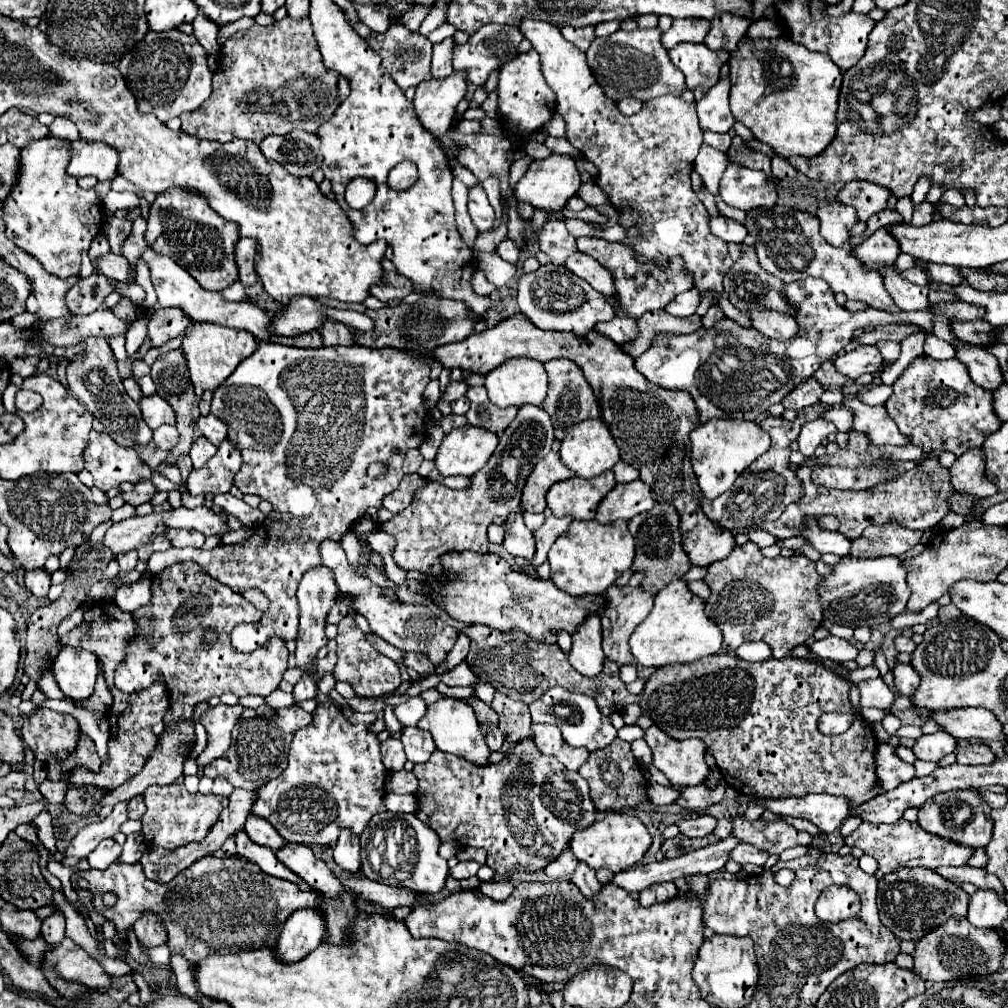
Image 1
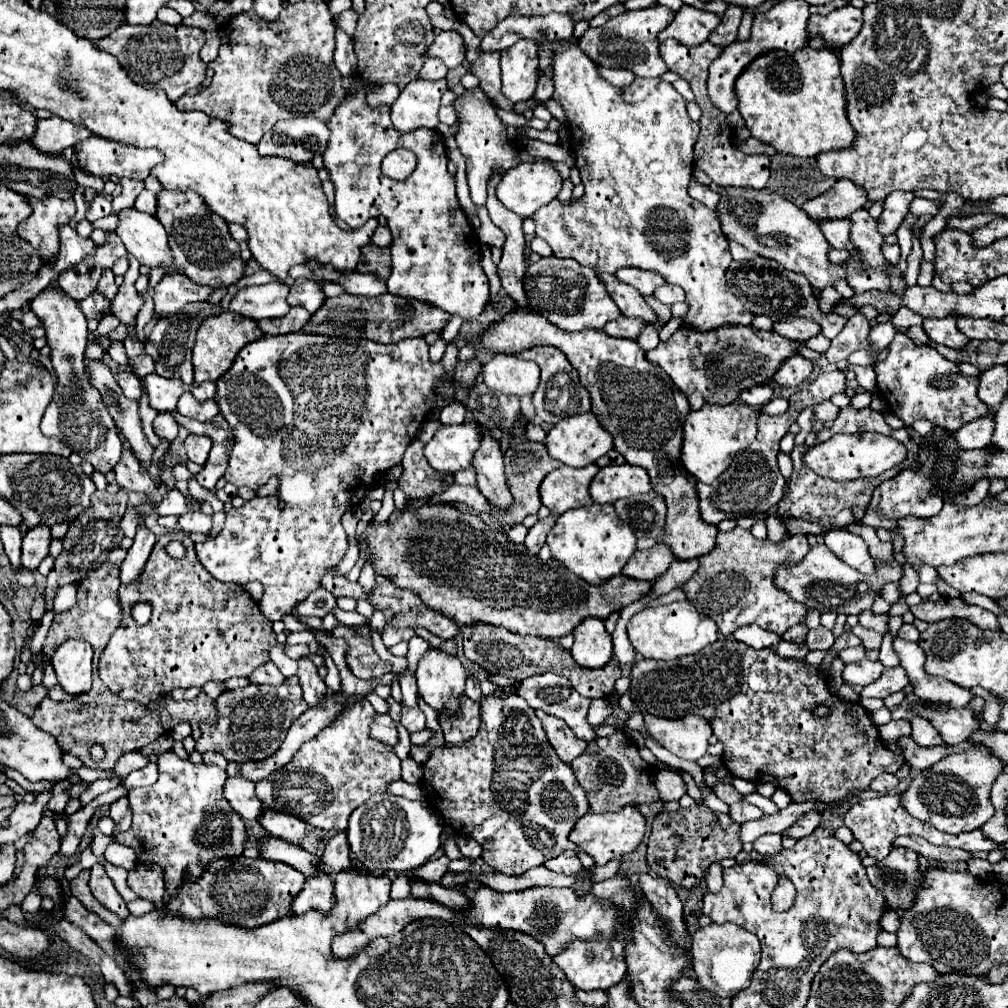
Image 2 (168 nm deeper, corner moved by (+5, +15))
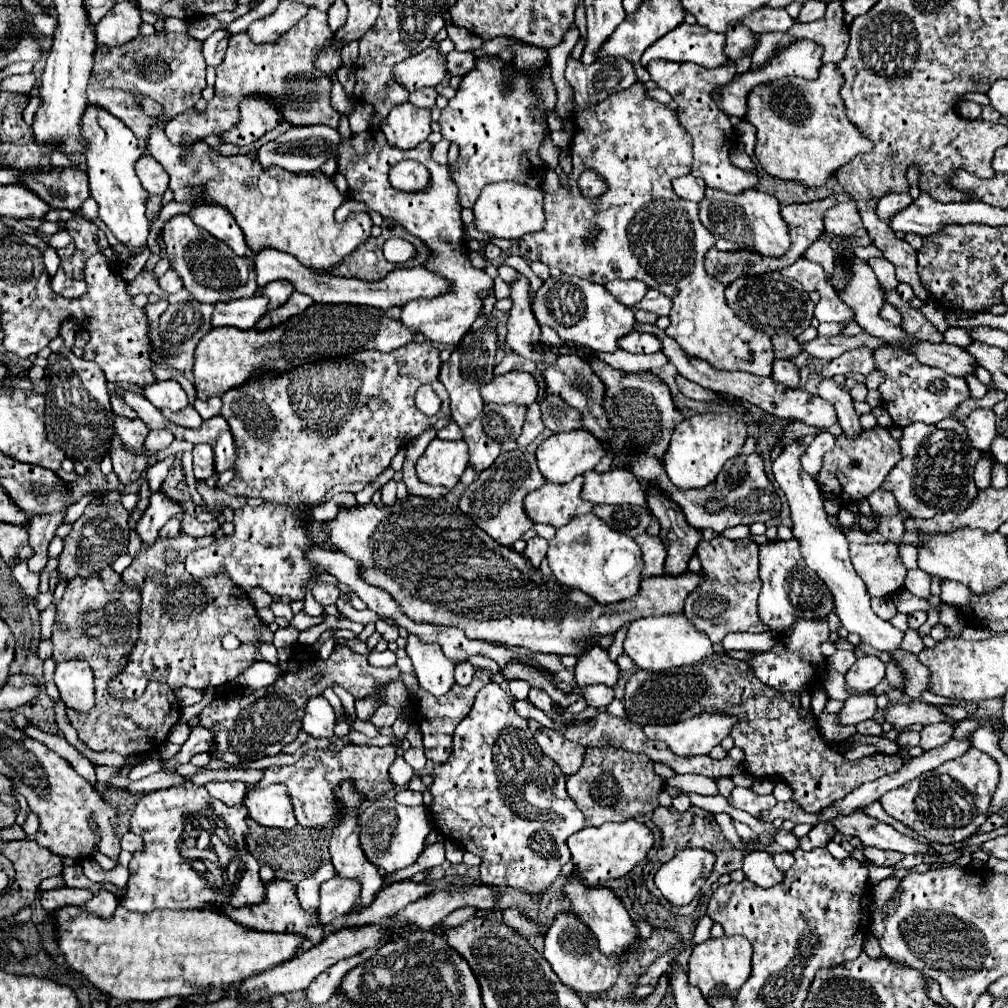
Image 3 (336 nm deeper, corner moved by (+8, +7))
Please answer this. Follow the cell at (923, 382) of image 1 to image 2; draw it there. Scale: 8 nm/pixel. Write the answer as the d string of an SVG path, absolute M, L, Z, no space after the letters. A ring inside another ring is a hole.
M902 332L894 336L888 358L876 364L876 374L878 390L888 400L894 416L898 416L906 428L912 428L916 420L930 420L934 426L942 426L944 430L956 434L962 424L990 414L990 408L976 394L976 376L962 374L954 362L946 360L932 346L912 344L912 340L908 340Z

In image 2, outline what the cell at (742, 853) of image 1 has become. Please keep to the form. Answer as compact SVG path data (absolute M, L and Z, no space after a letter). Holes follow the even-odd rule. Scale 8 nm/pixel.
M764 834L764 836L756 838L756 842L752 842L752 846L754 846L754 850L760 852L762 856L764 856L764 854L776 854L776 852L782 850L780 840L782 840L780 834Z

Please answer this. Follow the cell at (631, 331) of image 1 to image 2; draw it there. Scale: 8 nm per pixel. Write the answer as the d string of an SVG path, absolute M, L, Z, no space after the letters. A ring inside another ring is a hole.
M620 316L620 320L610 320L604 330L614 336L614 338L636 338L644 326L644 320L640 318L630 318L630 316Z

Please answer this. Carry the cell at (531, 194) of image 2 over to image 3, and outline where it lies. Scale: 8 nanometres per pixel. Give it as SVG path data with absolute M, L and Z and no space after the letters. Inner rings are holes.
M497 182L483 188L475 206L473 206L473 226L479 232L491 234L493 238L519 240L529 232L537 232L545 224L543 214L543 192L527 188L517 182Z

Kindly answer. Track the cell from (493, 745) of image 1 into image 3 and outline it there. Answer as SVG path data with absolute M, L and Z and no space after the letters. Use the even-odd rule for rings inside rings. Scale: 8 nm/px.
M457 662L455 664L455 680L461 686L467 686L475 674L475 668L469 662Z

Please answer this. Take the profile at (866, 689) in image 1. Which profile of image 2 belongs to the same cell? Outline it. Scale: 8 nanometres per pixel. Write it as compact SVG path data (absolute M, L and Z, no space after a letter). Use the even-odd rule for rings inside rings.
M868 658L860 660L860 662L850 662L844 666L842 672L842 680L848 684L858 684L858 686L868 686L872 682L876 682L882 674L884 666L880 662L872 662Z

